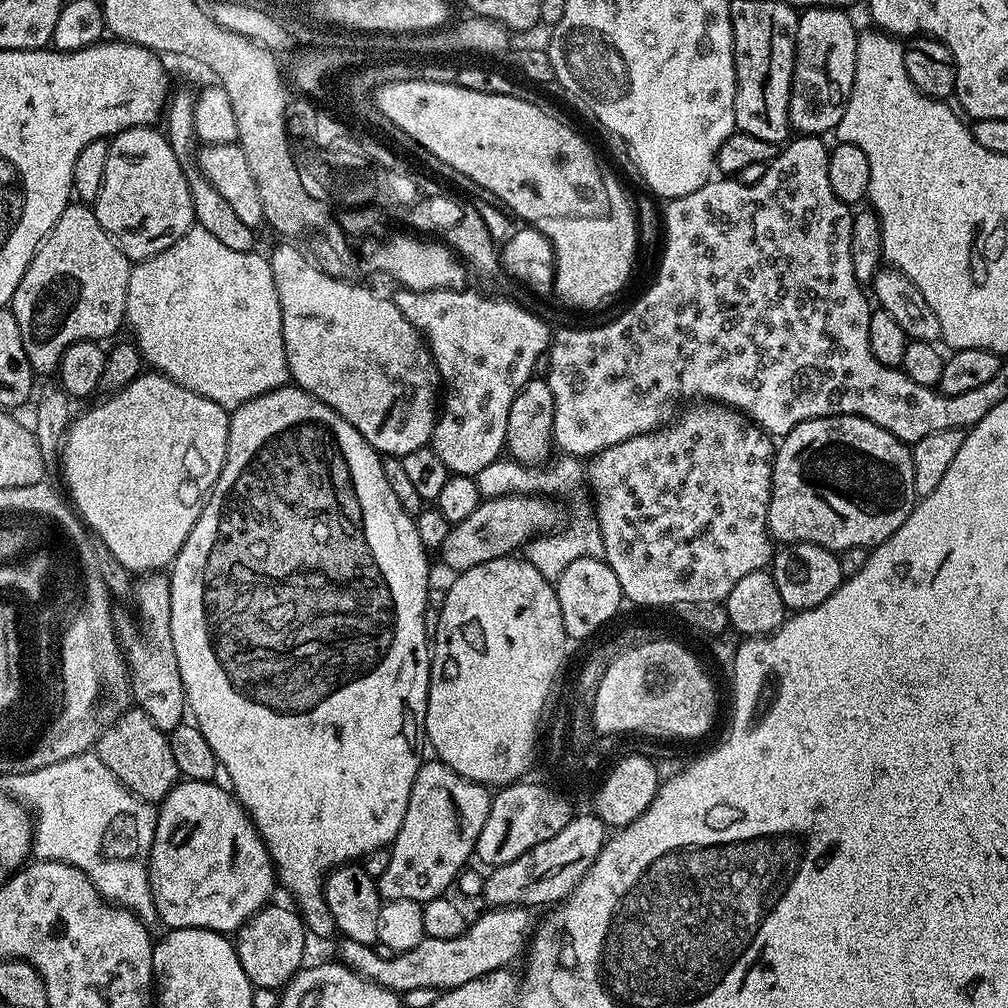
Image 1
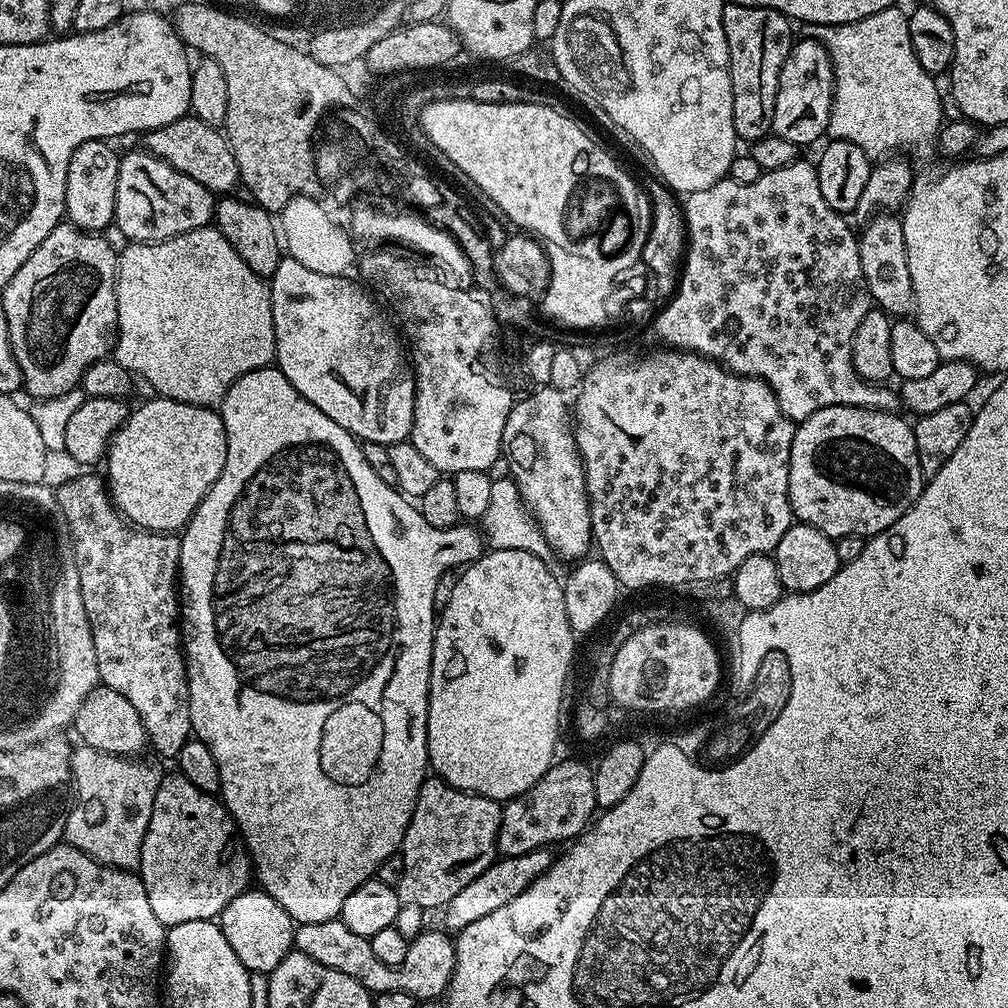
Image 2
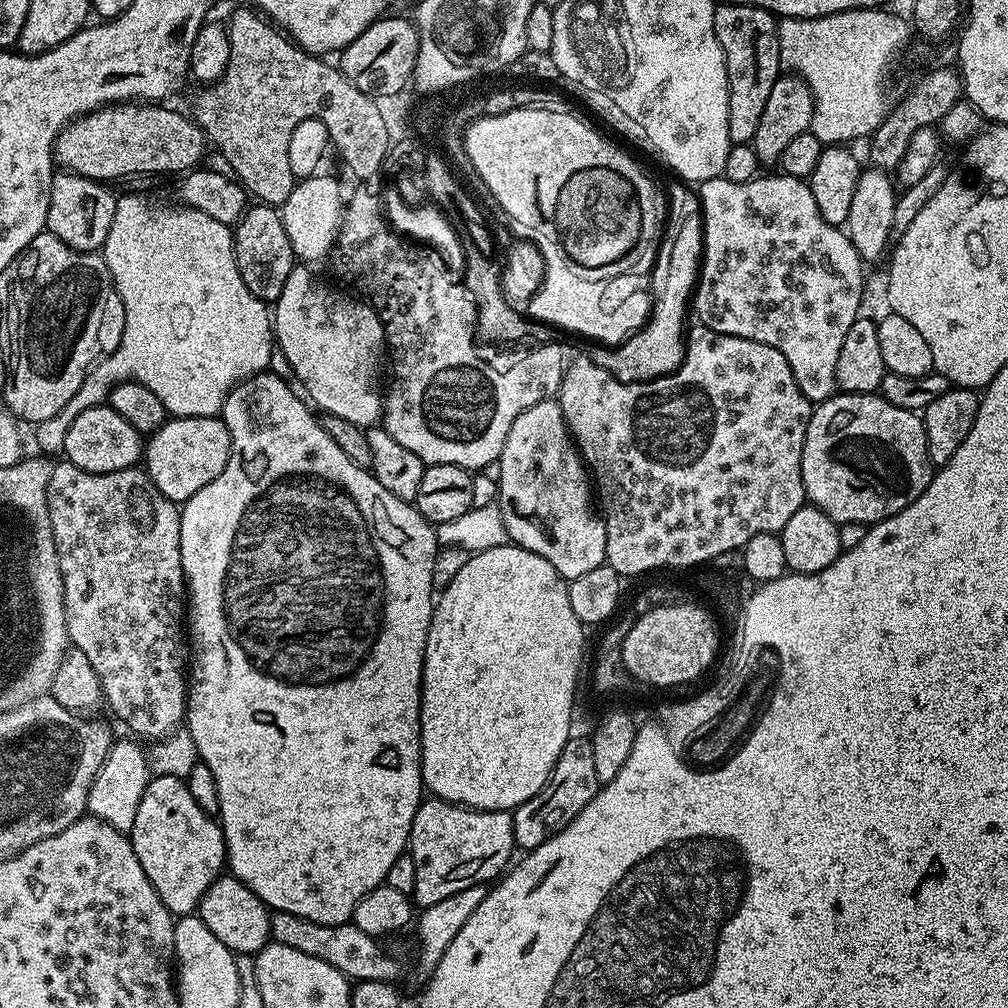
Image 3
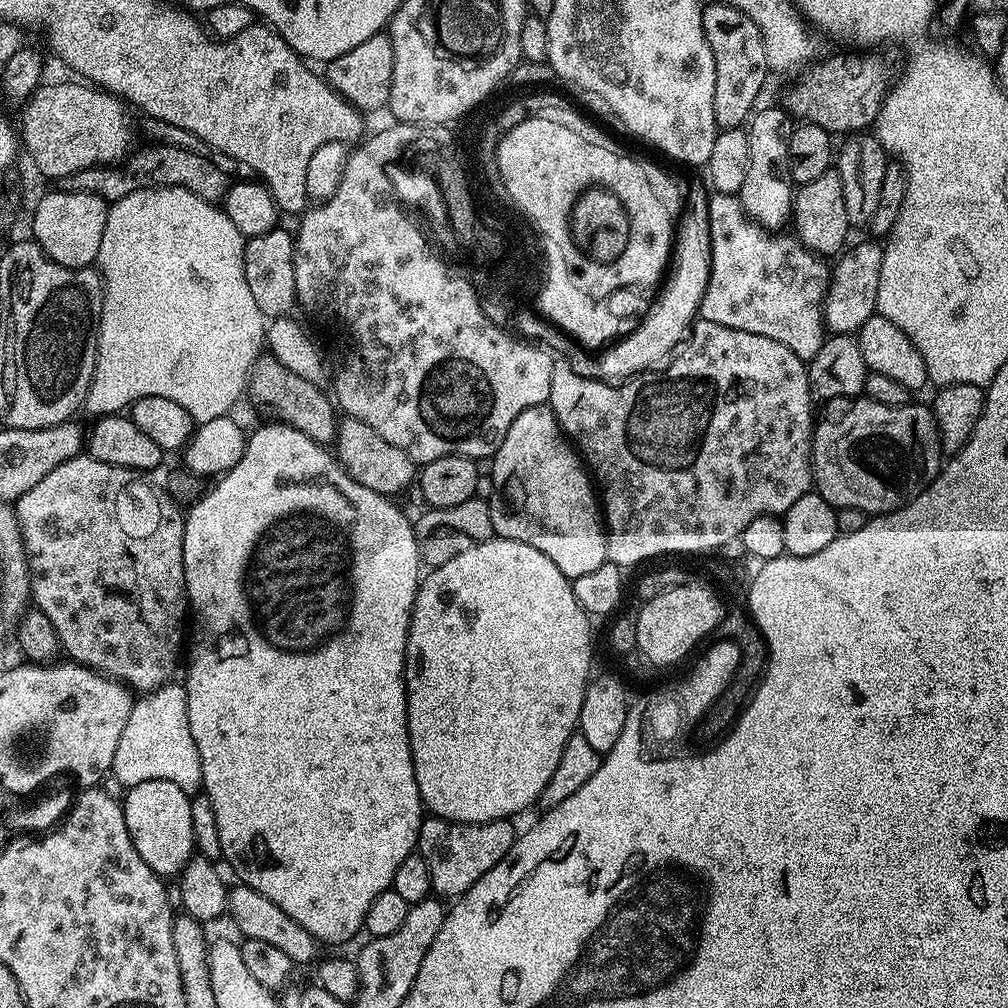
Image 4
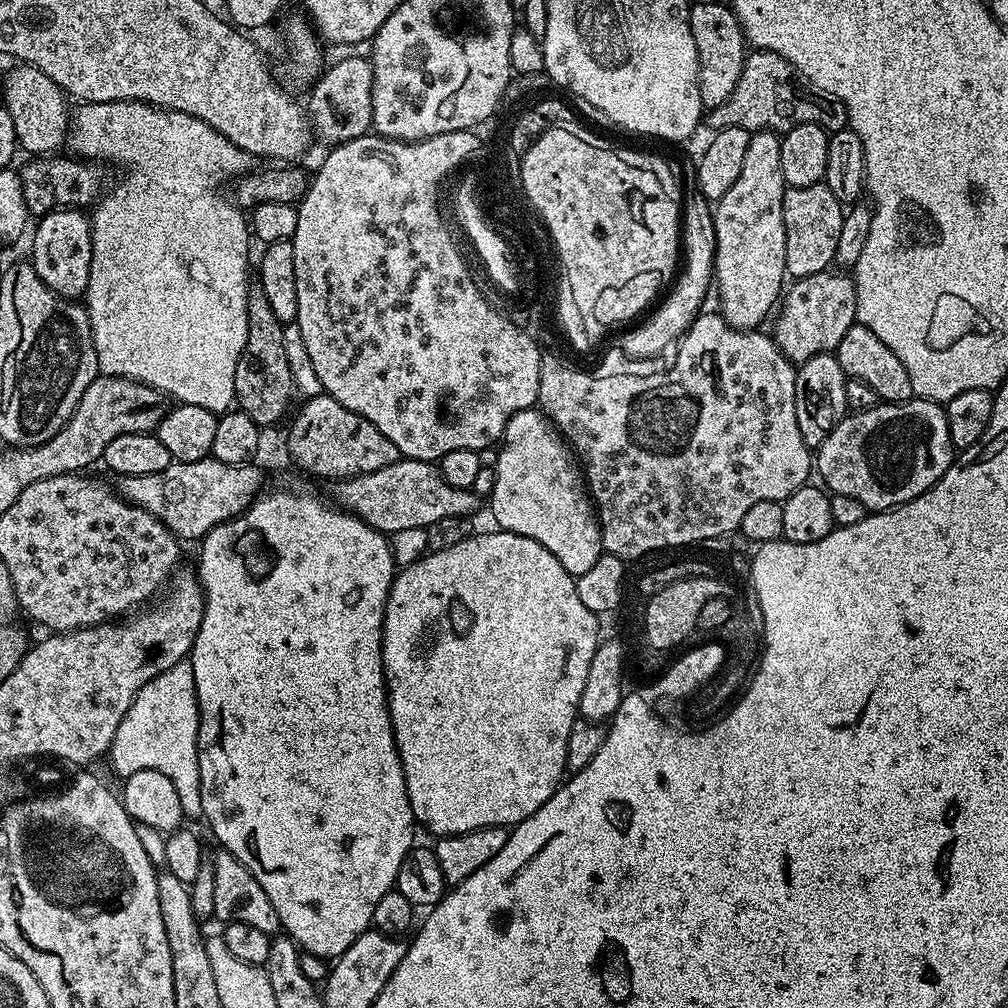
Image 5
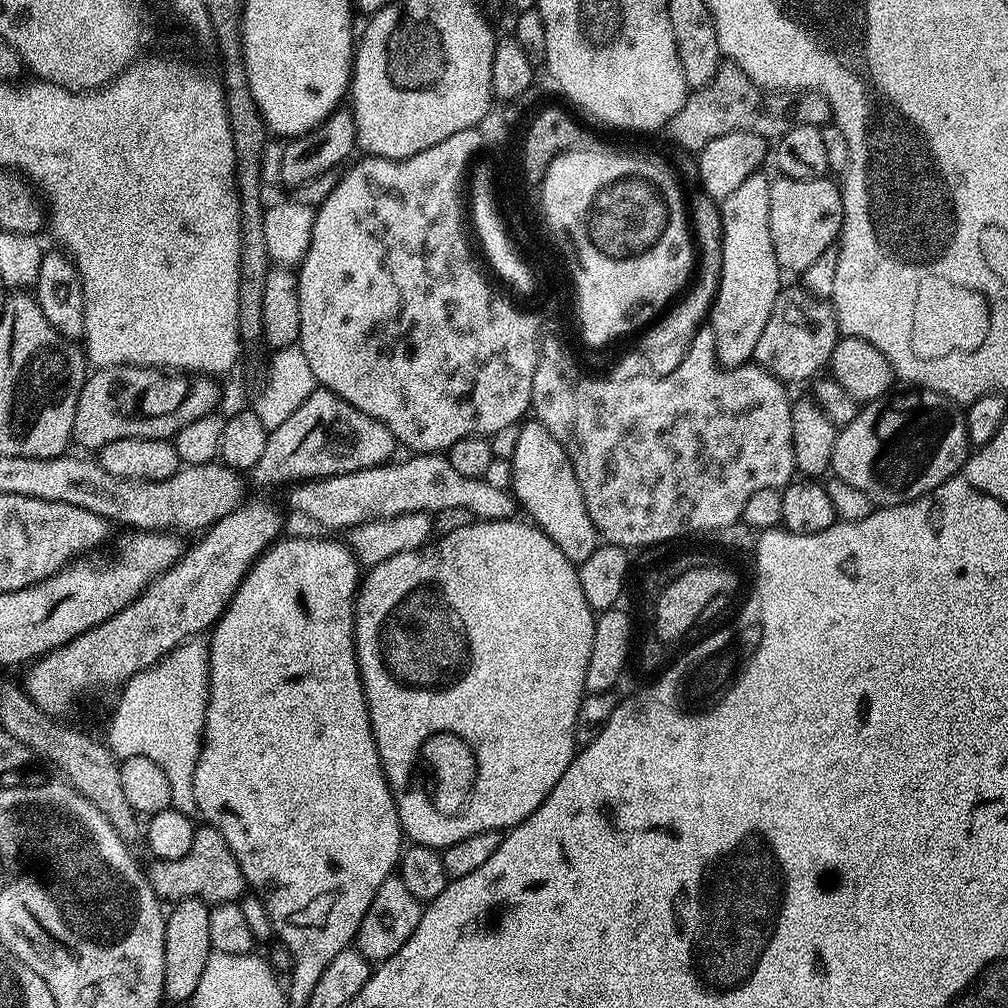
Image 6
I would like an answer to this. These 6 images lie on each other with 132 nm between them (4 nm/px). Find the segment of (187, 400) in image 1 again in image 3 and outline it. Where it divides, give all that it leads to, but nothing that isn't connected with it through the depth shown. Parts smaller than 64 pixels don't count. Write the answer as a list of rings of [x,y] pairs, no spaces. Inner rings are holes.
[[[178,416],[165,420],[164,425],[158,431],[147,437],[142,467],[167,500],[183,502],[194,494],[198,494],[198,490],[202,490],[202,486],[206,486],[206,482],[214,482],[214,478],[218,478],[218,474],[222,474],[229,458],[230,430],[226,430],[220,416]]]

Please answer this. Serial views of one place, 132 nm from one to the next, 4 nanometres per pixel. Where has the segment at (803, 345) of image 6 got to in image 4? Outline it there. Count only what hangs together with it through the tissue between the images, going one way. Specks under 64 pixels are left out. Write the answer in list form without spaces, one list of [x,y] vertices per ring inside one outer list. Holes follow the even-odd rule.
[[[867,239],[861,244],[854,245],[855,243],[853,243],[831,265],[828,294],[824,297],[824,322],[829,333],[859,333],[860,327],[871,316],[877,315],[878,278],[882,272],[884,246],[883,243],[877,242],[875,239]]]

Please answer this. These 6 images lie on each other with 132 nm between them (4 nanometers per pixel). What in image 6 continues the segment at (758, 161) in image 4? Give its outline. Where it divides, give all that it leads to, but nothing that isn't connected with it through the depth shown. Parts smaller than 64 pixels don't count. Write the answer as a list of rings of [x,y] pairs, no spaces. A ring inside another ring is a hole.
[[[763,171],[755,172],[734,194],[719,201],[722,218],[722,274],[720,285],[716,291],[716,300],[710,313],[710,327],[714,334],[716,359],[726,368],[738,368],[752,360],[754,346],[758,346],[758,338],[762,338],[762,329],[774,310],[774,302],[780,297],[782,287],[782,269],[774,254],[774,244],[770,238],[770,186],[772,180],[764,177]]]

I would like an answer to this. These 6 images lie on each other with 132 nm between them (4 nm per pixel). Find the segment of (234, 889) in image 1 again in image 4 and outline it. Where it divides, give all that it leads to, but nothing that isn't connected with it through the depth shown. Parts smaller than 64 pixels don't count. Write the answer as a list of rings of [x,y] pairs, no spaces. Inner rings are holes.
[[[151,780],[138,782],[133,788],[123,793],[124,817],[126,830],[134,842],[134,850],[161,878],[179,877],[180,871],[188,864],[194,855],[196,842],[194,826],[190,822],[190,796],[182,791],[174,782]]]

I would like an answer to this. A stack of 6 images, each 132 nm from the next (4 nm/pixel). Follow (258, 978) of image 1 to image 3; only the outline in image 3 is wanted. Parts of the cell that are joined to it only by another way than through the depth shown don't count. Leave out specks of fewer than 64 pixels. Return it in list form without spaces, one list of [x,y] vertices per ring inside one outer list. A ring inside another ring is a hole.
[[[222,874],[213,882],[210,890],[206,890],[200,900],[198,915],[218,937],[218,942],[222,942],[222,946],[226,946],[233,954],[252,956],[261,952],[272,935],[272,916],[268,905],[263,904],[258,894],[251,892],[240,879],[231,874]]]

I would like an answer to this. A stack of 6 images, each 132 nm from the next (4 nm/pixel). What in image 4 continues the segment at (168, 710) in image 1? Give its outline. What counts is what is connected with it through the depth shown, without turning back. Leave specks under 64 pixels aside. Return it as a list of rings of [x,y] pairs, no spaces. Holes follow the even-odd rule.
[[[81,454],[70,458],[70,462],[62,462],[62,466],[54,466],[42,482],[37,482],[26,490],[14,502],[16,521],[20,527],[20,537],[24,540],[24,552],[28,556],[28,572],[32,575],[31,603],[35,605],[56,631],[60,639],[60,647],[66,653],[67,659],[77,664],[85,664],[95,672],[119,680],[125,688],[136,694],[147,694],[173,679],[172,671],[180,660],[180,647],[186,644],[186,628],[184,632],[184,612],[189,611],[190,605],[184,587],[184,521],[185,513],[180,512],[176,504],[167,508],[160,501],[154,485],[148,481],[147,475],[136,472],[132,468],[110,466],[106,462],[98,462],[93,456]]]

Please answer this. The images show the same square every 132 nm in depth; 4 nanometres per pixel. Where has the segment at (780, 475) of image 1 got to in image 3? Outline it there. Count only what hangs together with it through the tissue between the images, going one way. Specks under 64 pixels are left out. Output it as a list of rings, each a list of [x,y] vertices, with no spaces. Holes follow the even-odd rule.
[[[870,392],[833,394],[827,400],[819,401],[813,407],[812,417],[806,426],[806,442],[802,446],[802,482],[804,483],[804,495],[807,503],[814,505],[818,510],[822,510],[822,514],[826,514],[832,520],[835,520],[837,524],[858,522],[859,524],[871,526],[878,523],[879,520],[897,516],[902,509],[910,506],[910,502],[914,502],[914,498],[918,498],[918,494],[922,494],[922,490],[926,490],[926,486],[931,482],[933,475],[934,465],[928,459],[924,421],[917,413],[910,410],[902,410],[902,406],[890,406],[890,402],[886,402],[883,396]]]

